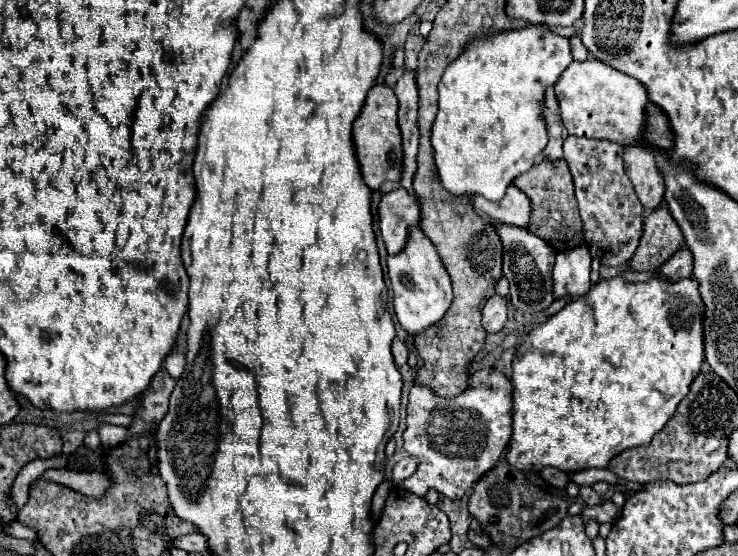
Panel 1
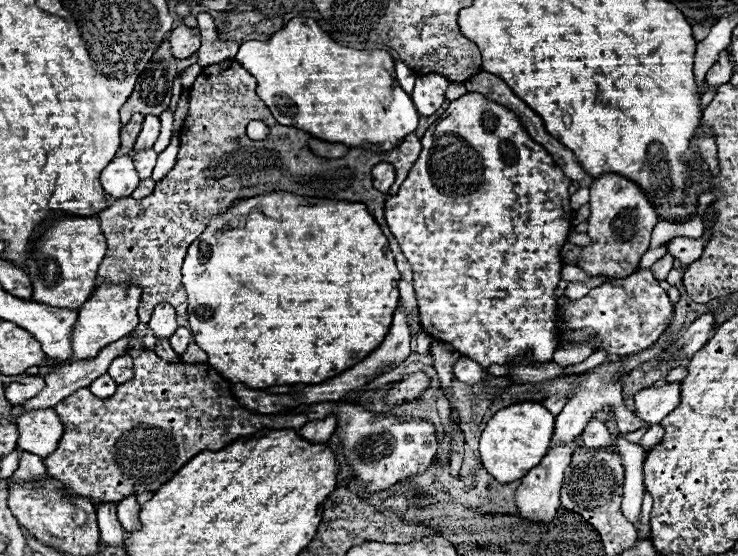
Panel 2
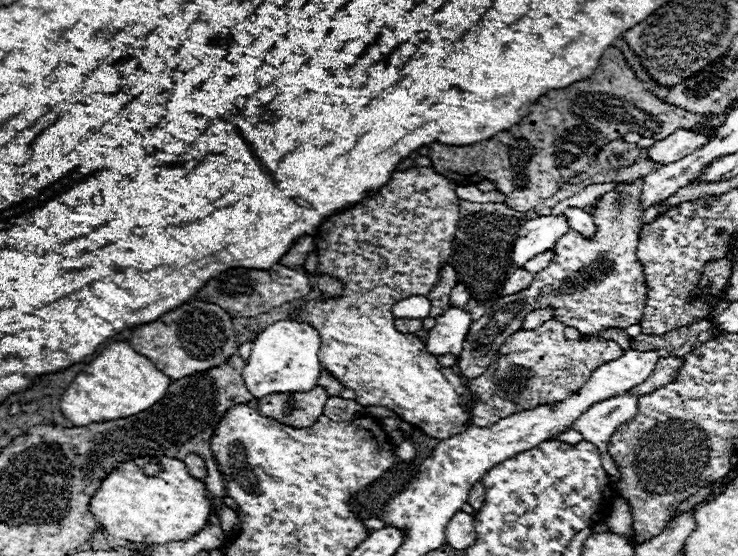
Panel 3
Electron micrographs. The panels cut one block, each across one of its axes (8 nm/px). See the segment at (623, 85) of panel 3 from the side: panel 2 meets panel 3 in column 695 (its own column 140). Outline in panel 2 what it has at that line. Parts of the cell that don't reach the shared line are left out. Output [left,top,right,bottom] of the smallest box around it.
[118,114,144,156]

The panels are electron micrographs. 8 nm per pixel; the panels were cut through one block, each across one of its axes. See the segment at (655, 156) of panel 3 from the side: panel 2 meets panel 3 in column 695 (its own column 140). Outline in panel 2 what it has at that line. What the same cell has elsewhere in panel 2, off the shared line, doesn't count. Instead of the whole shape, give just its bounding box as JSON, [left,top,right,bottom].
[132,116,160,154]

